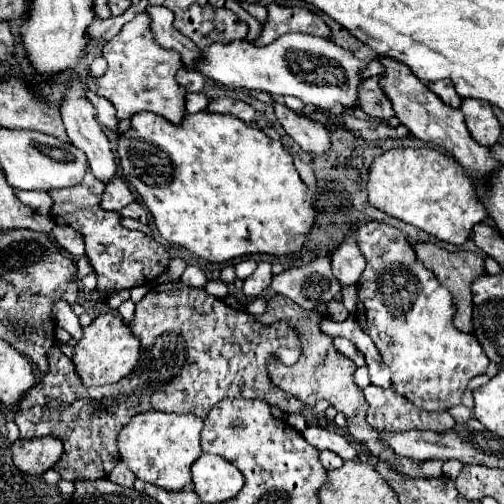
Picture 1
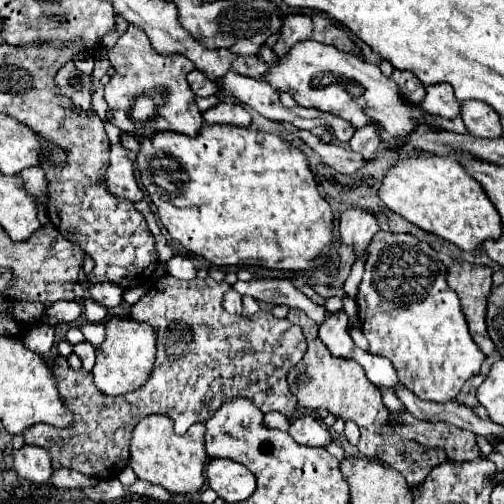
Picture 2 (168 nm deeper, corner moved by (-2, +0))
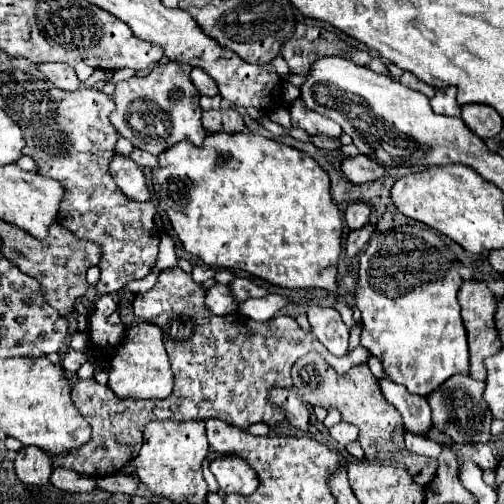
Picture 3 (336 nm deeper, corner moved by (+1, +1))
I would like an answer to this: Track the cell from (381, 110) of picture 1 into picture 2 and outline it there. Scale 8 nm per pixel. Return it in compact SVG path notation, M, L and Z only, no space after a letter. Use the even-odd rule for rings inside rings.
M395 69L391 79L399 85L399 93L403 95L403 99L407 99L409 105L417 107L425 95L425 87L419 79L415 79L415 75L411 75L409 71L399 71Z

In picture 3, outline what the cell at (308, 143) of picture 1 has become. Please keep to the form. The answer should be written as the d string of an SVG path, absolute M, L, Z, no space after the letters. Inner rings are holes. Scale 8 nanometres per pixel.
M362 154L354 156L354 158L346 158L342 162L342 172L354 184L366 184L366 182L386 176L384 166L380 166L378 162L372 162L370 158L364 158Z

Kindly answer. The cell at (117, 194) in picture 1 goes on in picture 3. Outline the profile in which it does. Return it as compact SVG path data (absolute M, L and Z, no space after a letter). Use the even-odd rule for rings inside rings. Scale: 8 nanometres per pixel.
M116 154L116 158L112 160L110 166L110 174L116 182L116 186L132 200L150 200L150 188L146 182L146 176L142 172L142 168L126 156Z

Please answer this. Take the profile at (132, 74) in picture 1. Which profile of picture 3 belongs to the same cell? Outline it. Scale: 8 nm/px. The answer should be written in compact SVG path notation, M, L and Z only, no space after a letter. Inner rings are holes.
M166 62L156 66L144 78L132 76L118 82L112 94L116 110L110 114L110 122L120 132L120 136L128 138L136 148L146 150L154 156L160 156L182 140L188 140L194 146L202 146L206 130L200 122L200 92L190 82L190 70L192 68L188 64Z

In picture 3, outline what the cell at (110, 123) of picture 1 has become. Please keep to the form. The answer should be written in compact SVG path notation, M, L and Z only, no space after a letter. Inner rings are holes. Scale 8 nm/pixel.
M134 150L132 156L130 156L138 166L142 168L156 168L158 166L158 158L148 154L148 152L142 152L142 150Z

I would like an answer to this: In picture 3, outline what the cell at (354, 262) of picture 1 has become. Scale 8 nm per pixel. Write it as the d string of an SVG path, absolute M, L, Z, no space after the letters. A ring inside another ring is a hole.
M354 202L346 208L346 224L350 230L358 230L364 224L368 224L370 218L370 206L366 202Z

